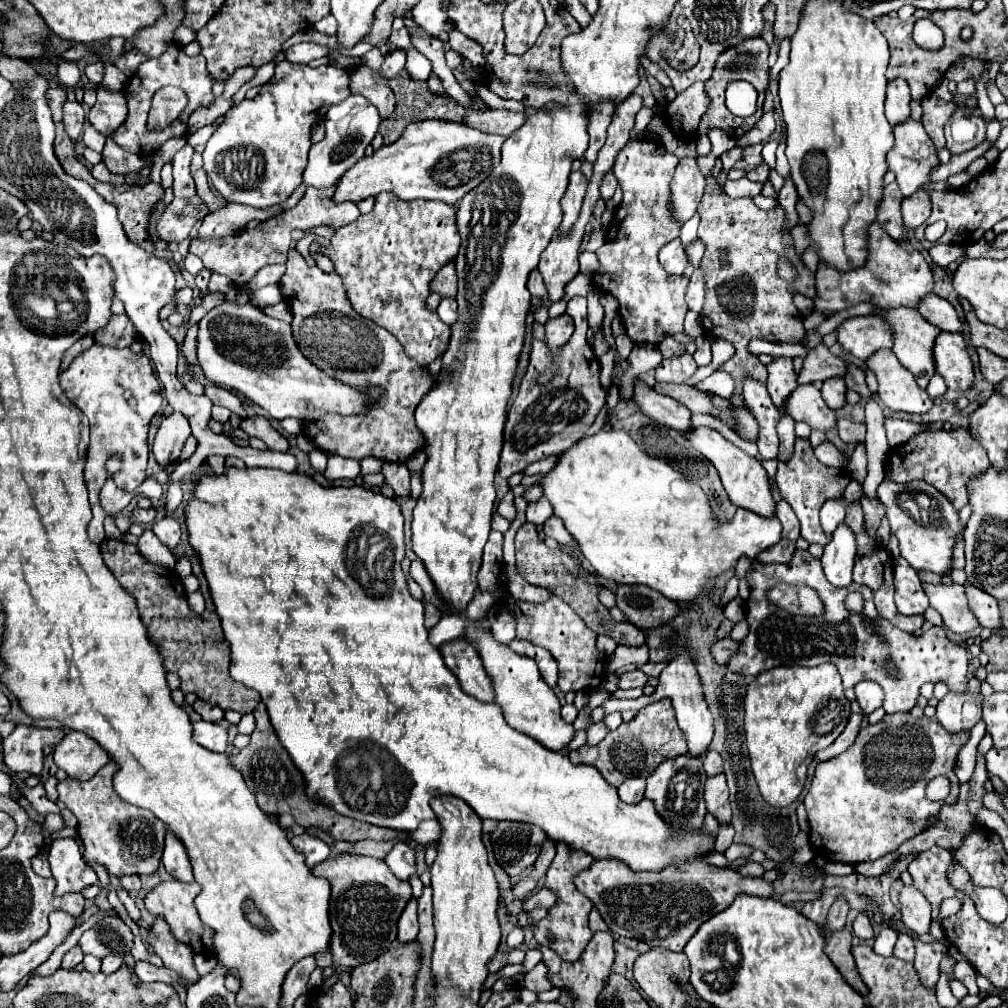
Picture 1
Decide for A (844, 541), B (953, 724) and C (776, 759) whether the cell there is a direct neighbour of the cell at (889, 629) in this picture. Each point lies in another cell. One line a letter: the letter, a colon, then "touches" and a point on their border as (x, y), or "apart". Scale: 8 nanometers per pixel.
A: touches (830, 581)
B: touches (960, 693)
C: touches (807, 666)

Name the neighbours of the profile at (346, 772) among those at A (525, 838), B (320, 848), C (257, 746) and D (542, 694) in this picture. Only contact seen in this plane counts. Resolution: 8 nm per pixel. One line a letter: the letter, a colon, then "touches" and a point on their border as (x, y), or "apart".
A: touches (525, 823)
B: apart
C: touches (305, 782)
D: touches (523, 732)

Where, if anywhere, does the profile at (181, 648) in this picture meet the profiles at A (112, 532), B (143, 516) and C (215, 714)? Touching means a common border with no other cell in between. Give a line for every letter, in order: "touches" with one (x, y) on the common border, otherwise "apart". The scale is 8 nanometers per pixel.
A: touches (114, 539)
B: apart
C: touches (210, 703)

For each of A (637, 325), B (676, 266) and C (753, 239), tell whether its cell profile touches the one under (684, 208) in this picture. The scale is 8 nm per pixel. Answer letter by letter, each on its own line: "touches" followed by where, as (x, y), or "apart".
A: touches (670, 196)
B: apart
C: touches (702, 195)

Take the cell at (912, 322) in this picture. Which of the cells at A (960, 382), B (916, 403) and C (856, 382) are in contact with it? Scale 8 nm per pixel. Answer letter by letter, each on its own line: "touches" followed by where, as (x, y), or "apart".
A: touches (933, 352)
B: touches (908, 370)
C: apart

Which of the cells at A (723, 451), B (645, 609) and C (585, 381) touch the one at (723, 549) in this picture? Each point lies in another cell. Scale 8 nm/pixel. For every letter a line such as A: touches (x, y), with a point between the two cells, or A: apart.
A: touches (756, 513)
B: touches (651, 588)
C: touches (571, 446)

